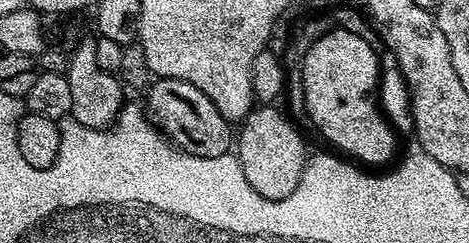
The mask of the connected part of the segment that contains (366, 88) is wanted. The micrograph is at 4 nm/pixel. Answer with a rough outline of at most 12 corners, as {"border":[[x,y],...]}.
{"border":[[346,27],[303,59],[307,120],[346,158],[392,159],[378,50]]}

